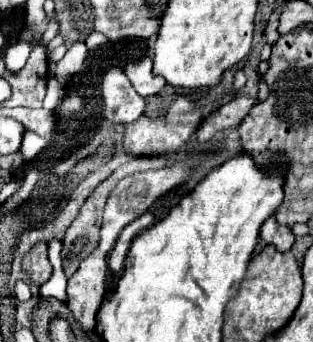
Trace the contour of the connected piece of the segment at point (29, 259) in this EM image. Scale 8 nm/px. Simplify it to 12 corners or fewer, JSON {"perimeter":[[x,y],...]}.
{"perimeter":[[36,244],[22,262],[34,284],[52,274],[46,244]]}

